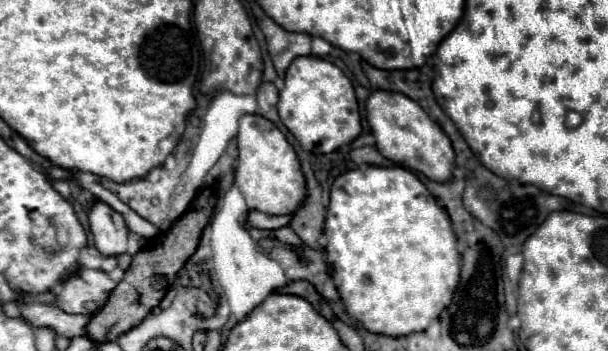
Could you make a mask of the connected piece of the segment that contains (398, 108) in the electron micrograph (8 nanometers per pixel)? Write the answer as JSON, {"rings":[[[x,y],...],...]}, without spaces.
{"rings":[[[375,90],[367,98],[365,112],[367,122],[371,126],[371,134],[375,136],[375,146],[385,158],[415,172],[421,172],[435,182],[447,182],[451,178],[451,168],[455,164],[451,140],[441,130],[441,126],[433,122],[423,112],[423,108],[419,108],[419,104],[415,104],[415,100],[403,96],[401,92]]]}

